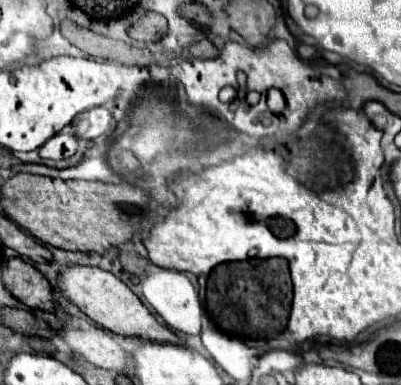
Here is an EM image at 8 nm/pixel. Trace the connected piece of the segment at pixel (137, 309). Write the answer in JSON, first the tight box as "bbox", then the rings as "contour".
{"bbox":[61,266,185,344],"contour":[[[71,266],[67,268],[61,278],[61,290],[63,294],[75,302],[93,322],[103,326],[105,330],[111,330],[119,336],[125,338],[141,338],[147,342],[159,342],[159,344],[185,344],[179,336],[175,336],[169,328],[159,324],[155,316],[143,306],[143,302],[129,290],[127,284],[123,284],[115,274],[101,270],[101,268],[91,268],[91,266]]]}

